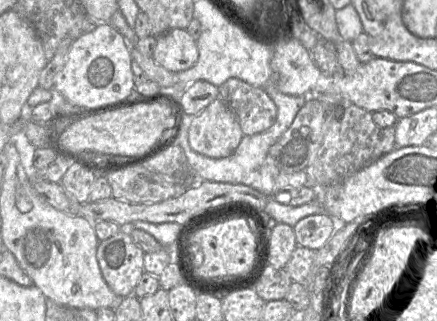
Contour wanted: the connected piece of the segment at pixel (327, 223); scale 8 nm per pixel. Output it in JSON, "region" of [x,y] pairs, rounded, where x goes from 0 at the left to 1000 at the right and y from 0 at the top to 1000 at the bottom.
{"region":[[[728,664],[691,679],[670,707],[680,763],[728,779],[764,729],[773,695],[748,664]]]}

